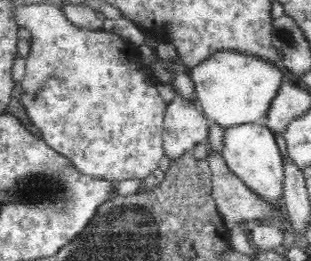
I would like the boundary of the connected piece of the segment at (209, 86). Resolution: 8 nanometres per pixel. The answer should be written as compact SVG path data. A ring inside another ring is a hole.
M220 49L190 70L198 105L210 122L225 129L262 121L282 83L282 72L274 63L244 51Z

